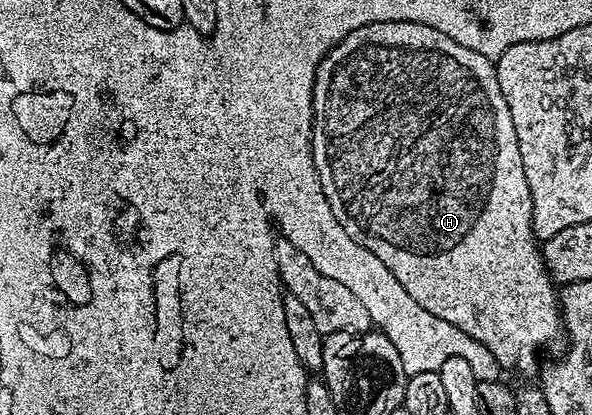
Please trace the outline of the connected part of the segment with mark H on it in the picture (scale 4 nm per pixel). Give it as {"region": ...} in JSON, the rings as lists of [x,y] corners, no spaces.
{"region":[[[408,20],[366,24],[365,26],[361,26],[361,30],[355,30],[348,34],[344,40],[338,41],[335,47],[328,48],[326,56],[320,59],[319,69],[313,74],[311,106],[313,109],[313,119],[311,122],[311,162],[319,175],[319,186],[327,199],[327,207],[333,210],[335,222],[343,227],[343,232],[349,234],[349,238],[353,242],[357,242],[359,247],[369,250],[377,258],[381,258],[381,262],[385,266],[389,266],[391,279],[401,282],[401,286],[409,292],[410,297],[418,305],[423,306],[425,310],[429,310],[431,314],[437,314],[438,318],[443,318],[446,322],[451,323],[451,325],[457,326],[457,330],[465,330],[465,334],[469,334],[469,338],[477,338],[477,342],[489,346],[489,354],[493,354],[497,358],[500,369],[507,370],[507,368],[516,368],[521,375],[527,376],[523,378],[531,378],[531,375],[535,372],[535,367],[537,367],[536,372],[540,367],[539,348],[553,343],[558,336],[560,339],[561,333],[564,331],[563,317],[559,307],[557,285],[551,279],[551,275],[547,273],[540,241],[535,239],[535,231],[533,230],[533,198],[529,194],[529,182],[525,182],[525,170],[521,166],[521,150],[517,146],[517,130],[513,130],[513,114],[509,114],[509,106],[501,94],[501,86],[497,82],[497,74],[495,73],[493,61],[485,58],[481,54],[477,54],[475,48],[466,48],[457,42],[453,42],[453,38],[449,38],[449,34],[441,34],[441,30],[433,30],[431,24],[409,22]]]}

